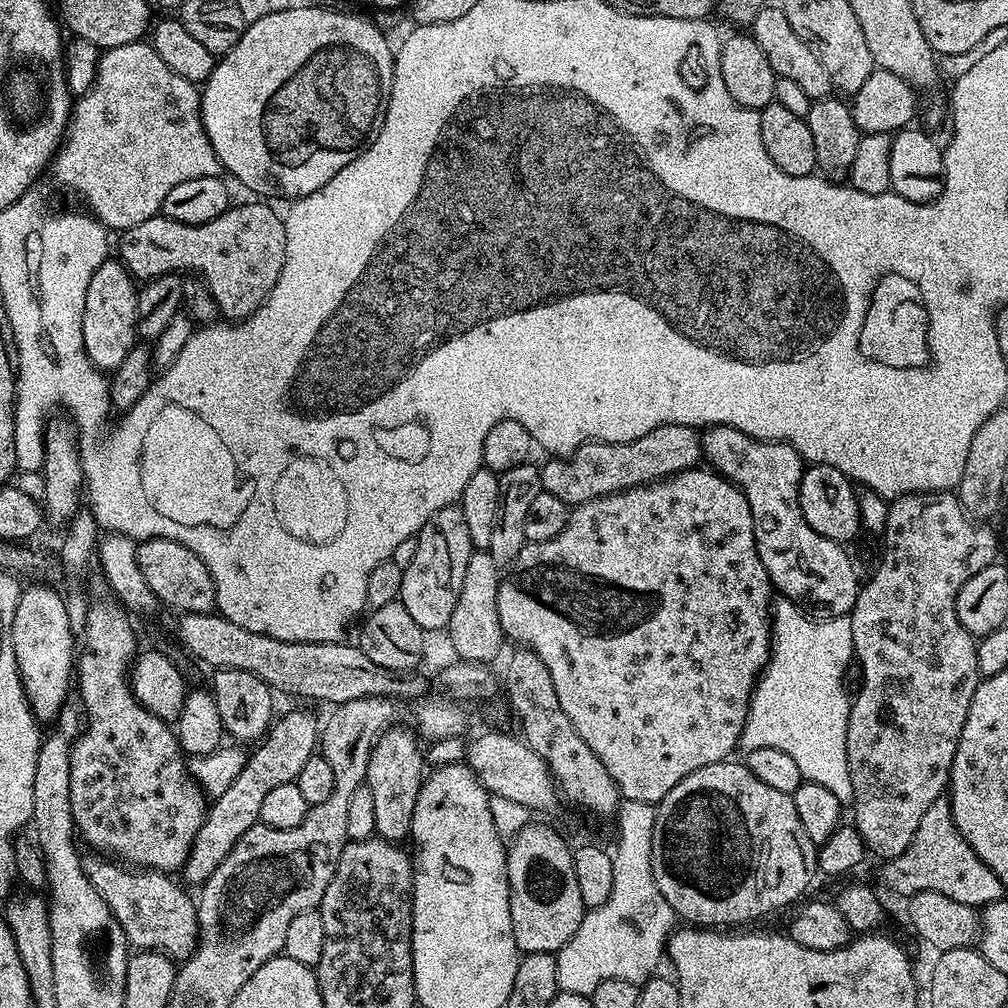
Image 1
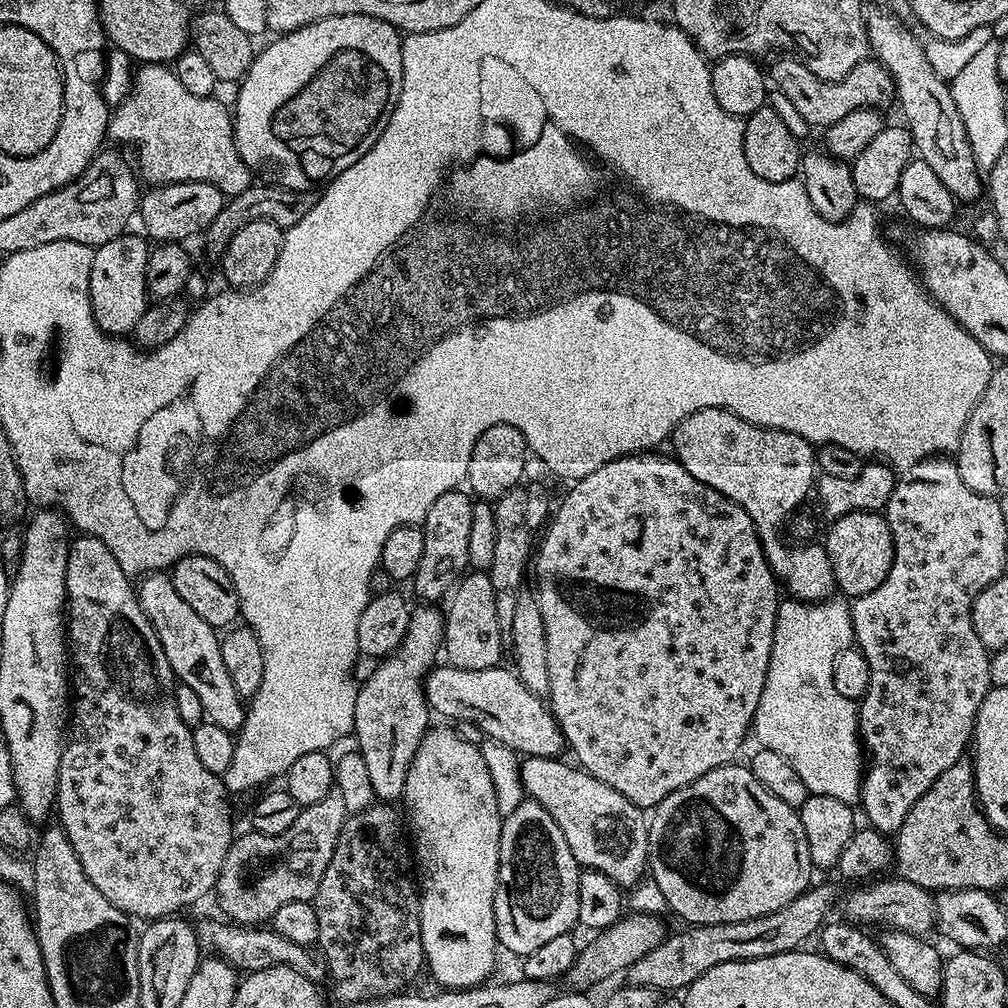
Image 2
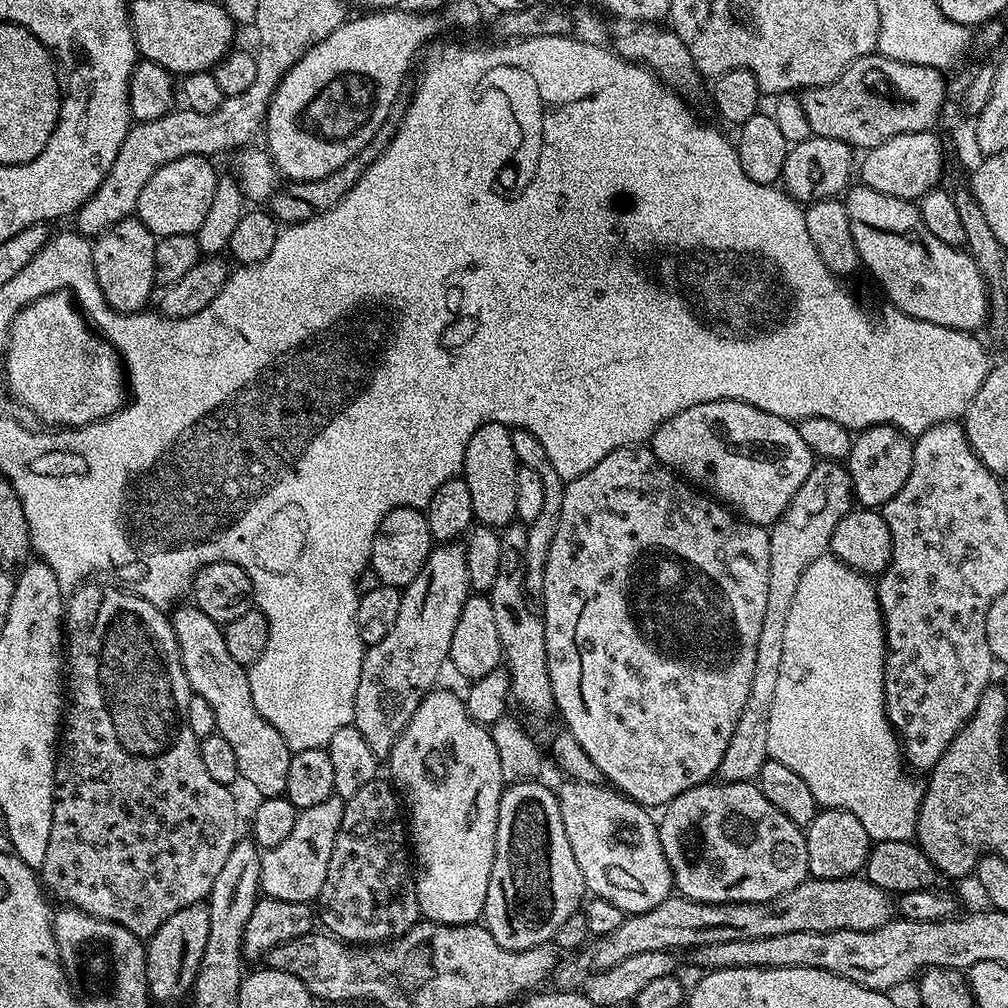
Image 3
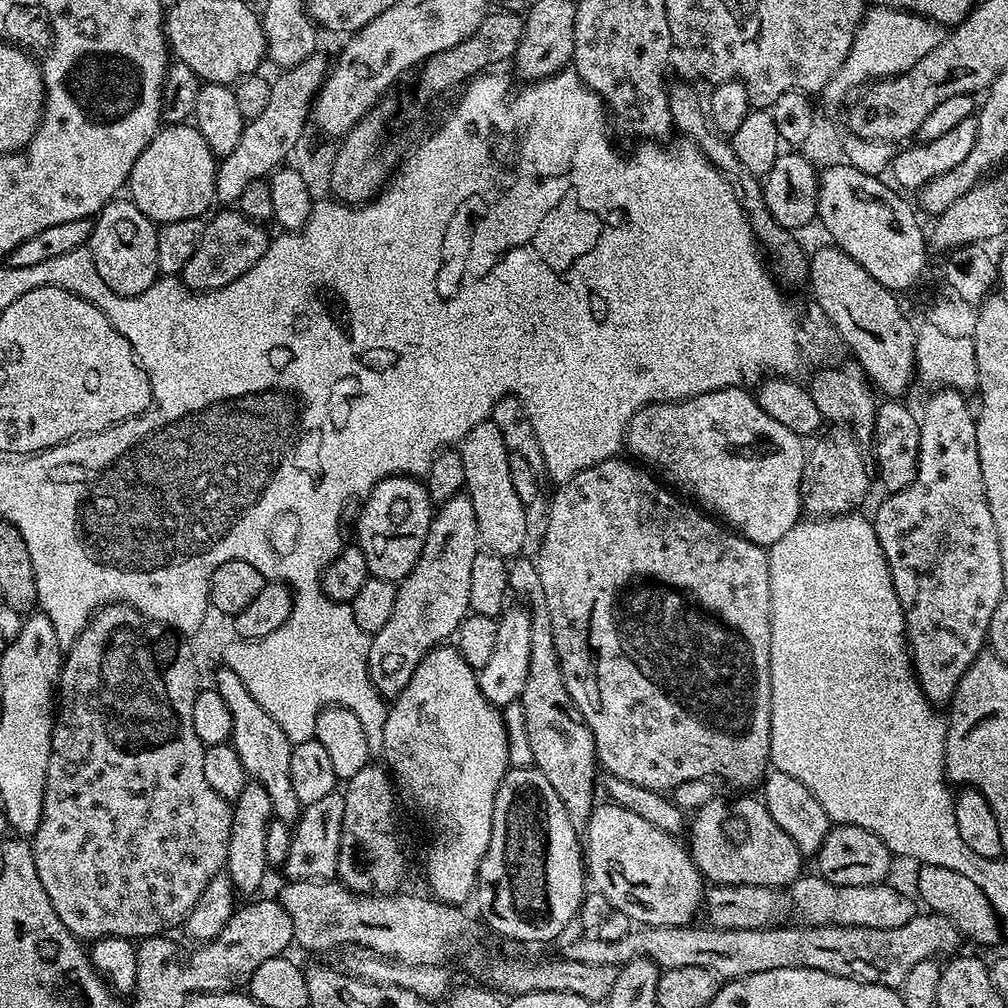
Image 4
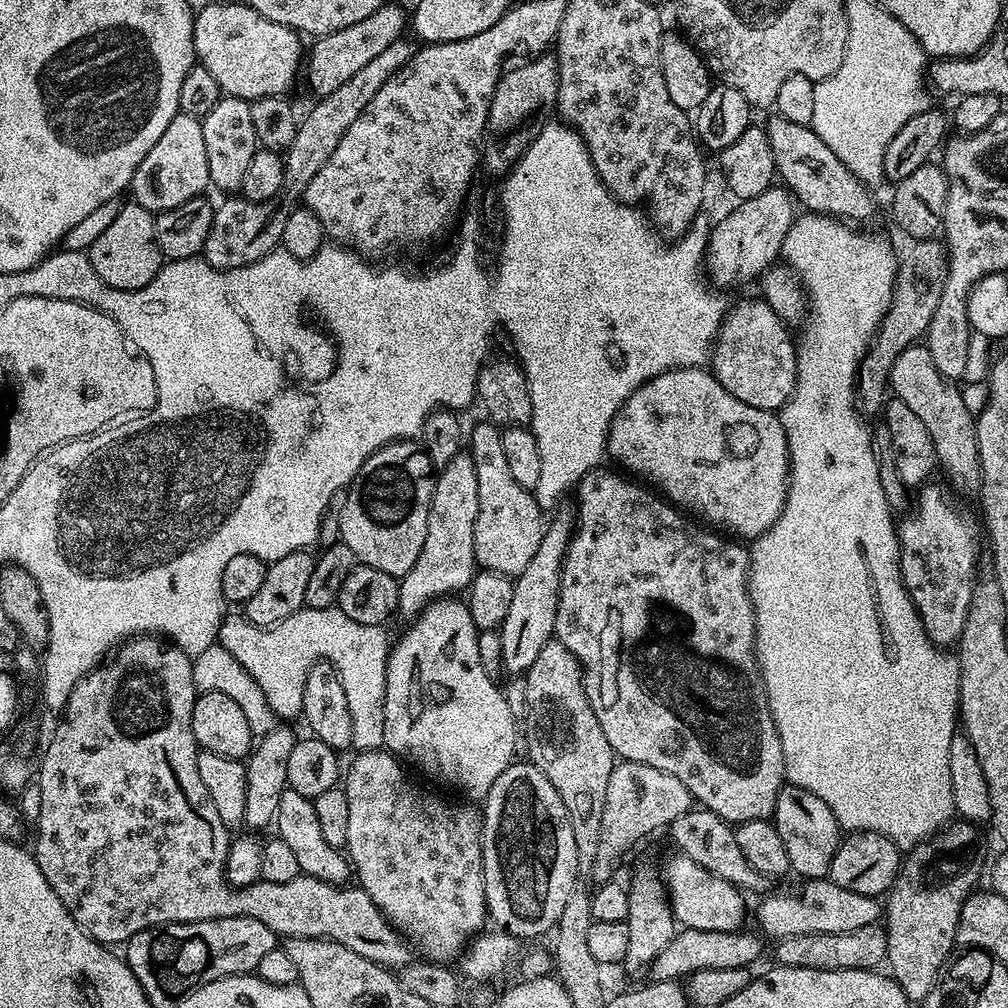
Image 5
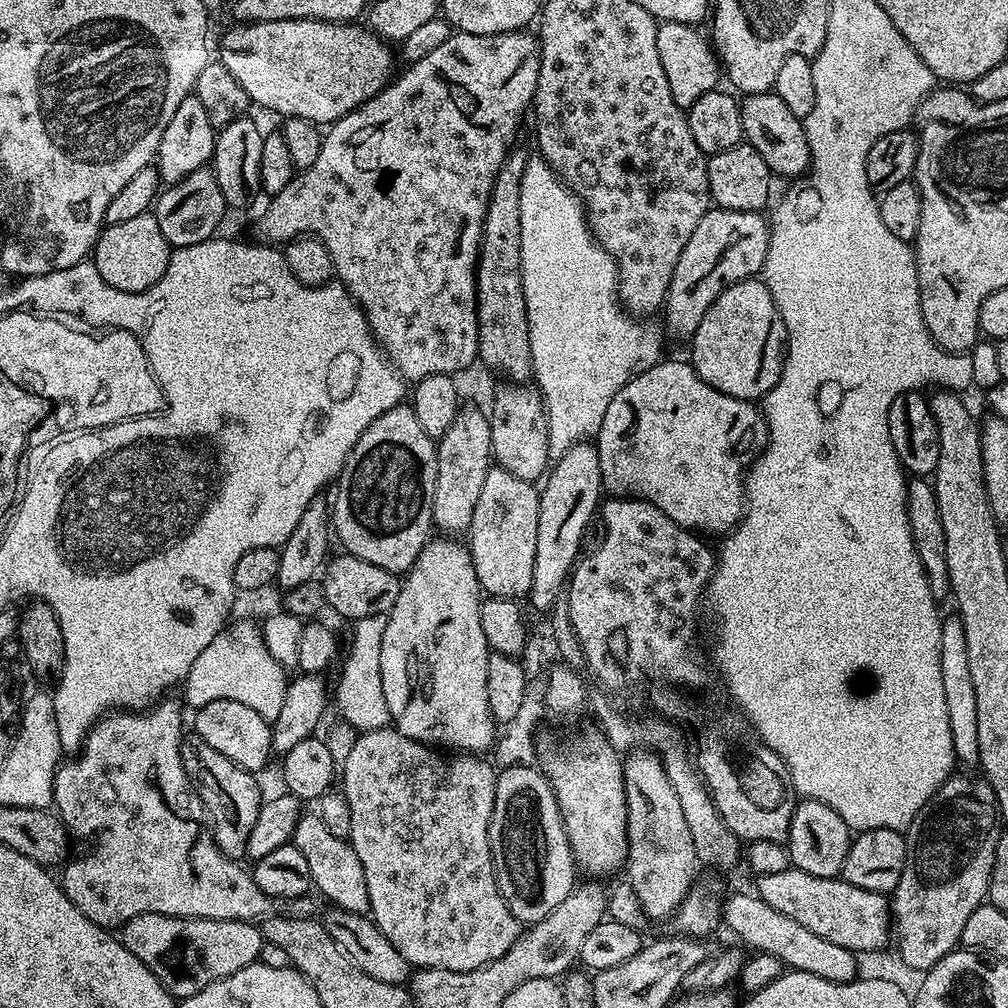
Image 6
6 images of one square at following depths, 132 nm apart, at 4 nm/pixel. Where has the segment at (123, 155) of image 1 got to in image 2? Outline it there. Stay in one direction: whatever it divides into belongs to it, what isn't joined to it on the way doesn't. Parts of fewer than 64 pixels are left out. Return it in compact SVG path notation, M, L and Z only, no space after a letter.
M140 64L132 77L132 89L126 99L111 109L108 117L107 139L117 140L136 148L134 164L145 185L159 186L178 182L207 182L213 184L225 197L242 194L254 182L254 173L236 149L236 135L232 133L233 117L216 101L215 95L190 94L176 77L171 67L162 64Z

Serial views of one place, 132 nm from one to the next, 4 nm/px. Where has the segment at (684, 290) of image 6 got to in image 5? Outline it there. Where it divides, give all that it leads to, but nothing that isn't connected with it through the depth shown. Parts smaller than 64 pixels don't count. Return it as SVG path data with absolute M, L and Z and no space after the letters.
M773 186L754 198L740 200L740 208L726 213L717 224L711 225L704 266L717 289L729 290L739 284L748 284L752 279L753 283L765 269L777 263L794 219L792 204L793 197L783 187Z

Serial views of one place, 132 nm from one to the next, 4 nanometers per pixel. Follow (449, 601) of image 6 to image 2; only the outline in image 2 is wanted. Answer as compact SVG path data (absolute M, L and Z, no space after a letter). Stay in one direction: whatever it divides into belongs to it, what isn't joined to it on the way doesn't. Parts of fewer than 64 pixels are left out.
M433 727L425 732L418 754L414 754L414 762L410 762L410 770L406 774L402 805L414 844L416 839L415 859L419 867L420 864L424 867L424 884L422 880L420 892L420 941L424 947L426 968L432 971L441 989L463 990L485 983L496 968L498 941L494 894L498 886L502 817L495 798L494 783L479 747L466 742L455 727L444 727L448 728Z

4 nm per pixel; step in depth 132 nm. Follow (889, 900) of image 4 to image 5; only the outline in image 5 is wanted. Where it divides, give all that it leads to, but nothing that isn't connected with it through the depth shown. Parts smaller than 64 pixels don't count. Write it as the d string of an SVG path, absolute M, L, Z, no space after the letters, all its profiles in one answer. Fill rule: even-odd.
M827 878L807 879L801 884L803 885L797 892L773 891L761 899L763 901L758 906L756 918L770 939L784 939L798 934L838 934L862 930L862 926L870 926L881 919L882 904L877 897L854 894L854 890L846 890ZM684 928L677 931L670 945L658 954L652 964L652 980L683 979L700 969L740 969L752 966L762 952L762 942L749 930L704 931Z

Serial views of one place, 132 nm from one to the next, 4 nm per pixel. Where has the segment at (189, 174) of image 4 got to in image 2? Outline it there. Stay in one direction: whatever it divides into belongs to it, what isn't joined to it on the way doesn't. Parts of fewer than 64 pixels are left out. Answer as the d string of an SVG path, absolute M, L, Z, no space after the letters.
M178 182L152 186L141 195L138 205L138 220L144 223L143 231L156 242L188 242L188 239L199 237L218 218L218 210L222 210L226 197L213 184L207 182Z

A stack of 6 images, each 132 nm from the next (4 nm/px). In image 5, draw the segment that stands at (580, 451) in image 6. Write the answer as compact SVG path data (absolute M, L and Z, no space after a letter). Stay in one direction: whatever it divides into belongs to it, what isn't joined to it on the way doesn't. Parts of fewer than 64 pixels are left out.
M557 511L551 521L547 521L542 542L538 542L538 551L534 558L515 577L512 589L514 599L510 602L510 610L499 626L502 638L502 666L507 675L520 678L528 673L530 666L538 658L542 646L554 638L556 631L556 615L558 614L558 598L560 597L560 575L564 565L564 555L574 531L574 516L571 511Z

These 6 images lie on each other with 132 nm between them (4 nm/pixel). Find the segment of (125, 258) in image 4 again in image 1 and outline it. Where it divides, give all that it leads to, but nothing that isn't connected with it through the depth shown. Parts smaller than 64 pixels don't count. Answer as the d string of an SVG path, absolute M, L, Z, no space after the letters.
M109 258L94 270L84 291L84 313L82 314L82 342L90 362L95 368L111 370L122 366L122 358L137 347L136 293L137 281L128 267L119 259Z

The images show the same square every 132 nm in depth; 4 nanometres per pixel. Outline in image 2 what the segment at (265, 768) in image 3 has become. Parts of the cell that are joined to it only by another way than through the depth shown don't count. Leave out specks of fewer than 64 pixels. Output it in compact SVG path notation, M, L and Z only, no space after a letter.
M167 571L141 575L136 596L140 599L146 618L158 634L158 642L162 642L162 650L166 654L166 662L170 662L173 677L179 683L190 686L194 694L198 694L198 702L202 702L207 723L233 734L239 733L244 725L246 704L238 694L238 690L234 690L234 682L230 682L230 674L226 674L226 662L222 662L217 629L202 622L202 617L194 614L193 608L188 603L182 602L178 590L174 590Z

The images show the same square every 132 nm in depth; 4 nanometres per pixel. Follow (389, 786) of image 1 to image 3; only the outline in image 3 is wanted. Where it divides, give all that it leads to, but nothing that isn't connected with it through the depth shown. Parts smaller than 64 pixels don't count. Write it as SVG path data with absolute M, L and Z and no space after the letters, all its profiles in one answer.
M444 542L433 547L426 558L422 570L403 589L398 606L398 619L382 642L367 645L362 662L362 678L358 682L358 694L354 698L354 726L366 738L370 750L378 758L387 758L392 753L394 742L400 731L414 718L414 710L418 710L428 693L437 687L436 679L440 676L440 667L448 664L450 638L454 638L454 626L458 626L458 614L462 614L462 606L470 594L468 575L466 574L466 554L460 542Z

